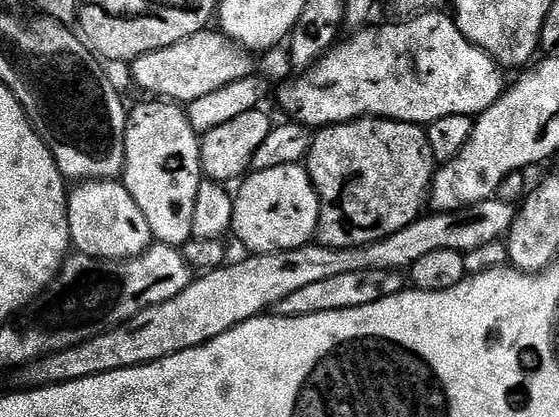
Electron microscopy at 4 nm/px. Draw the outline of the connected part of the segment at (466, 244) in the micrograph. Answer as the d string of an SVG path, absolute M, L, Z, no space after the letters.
M494 198L484 200L482 204L473 204L469 208L461 208L458 212L438 212L422 215L420 220L391 234L382 240L374 239L372 244L361 244L358 248L326 248L320 242L310 242L286 252L262 252L250 255L249 260L241 260L238 264L226 263L213 271L206 271L198 275L193 283L189 284L178 296L157 304L154 308L142 312L136 320L119 328L112 328L102 336L96 336L93 340L79 344L66 352L59 353L58 356L49 356L46 360L35 360L24 369L25 376L33 386L44 386L46 384L65 384L69 380L78 380L84 376L94 376L103 374L111 370L123 370L124 368L134 368L140 364L150 364L156 360L167 358L171 354L179 354L183 350L191 350L195 346L203 346L219 334L247 322L251 318L268 313L276 309L283 298L291 298L291 294L296 294L298 290L303 290L315 282L323 282L326 278L335 278L338 274L349 274L355 272L376 272L390 274L397 272L400 268L412 269L419 258L426 254L432 254L435 250L455 250L462 254L477 252L480 248L485 248L488 244L493 244L497 239L508 237L509 227L513 224L515 215L514 205L509 205L507 201Z

